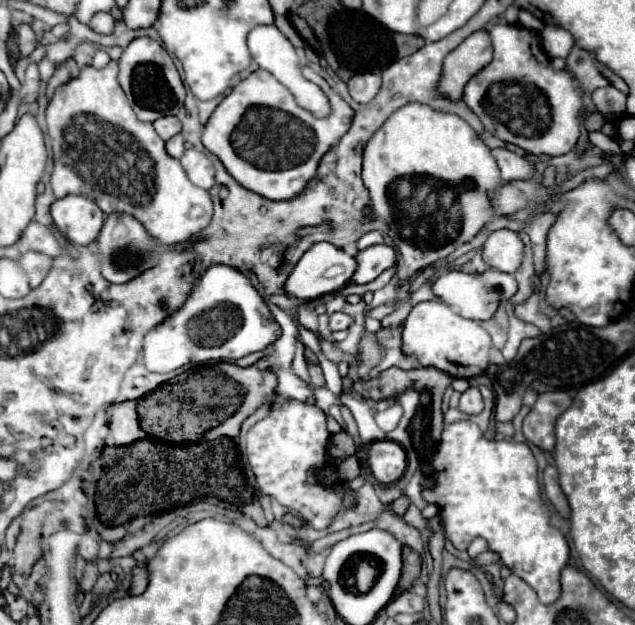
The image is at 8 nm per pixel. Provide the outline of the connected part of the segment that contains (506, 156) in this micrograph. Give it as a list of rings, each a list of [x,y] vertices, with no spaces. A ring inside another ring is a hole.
[[[494,148],[492,156],[498,162],[498,168],[502,172],[502,180],[506,180],[506,182],[508,180],[524,180],[534,174],[534,166],[526,158],[518,156],[506,148]]]

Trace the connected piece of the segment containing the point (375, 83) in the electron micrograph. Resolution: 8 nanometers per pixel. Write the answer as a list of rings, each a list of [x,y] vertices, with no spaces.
[[[364,72],[364,74],[356,74],[348,80],[348,90],[350,96],[356,102],[370,102],[378,90],[382,86],[382,76],[374,74],[374,72]]]

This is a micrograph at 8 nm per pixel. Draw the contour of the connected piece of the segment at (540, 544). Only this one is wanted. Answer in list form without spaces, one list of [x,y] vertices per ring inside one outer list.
[[[464,420],[464,422],[456,422],[456,424],[446,424],[446,430],[444,430],[444,434],[442,434],[442,442],[440,442],[440,446],[438,446],[438,452],[430,458],[430,464],[432,464],[434,472],[436,472],[436,474],[434,474],[434,476],[436,476],[436,486],[434,486],[434,488],[428,488],[428,486],[426,486],[424,498],[426,498],[428,502],[436,502],[436,504],[440,506],[440,516],[442,516],[442,522],[444,522],[444,528],[446,528],[446,538],[448,538],[456,548],[460,548],[460,550],[462,550],[462,548],[468,548],[468,544],[470,544],[476,536],[486,538],[486,540],[488,540],[488,548],[494,550],[494,552],[498,552],[500,558],[502,558],[502,562],[504,562],[516,576],[520,576],[522,580],[526,580],[526,582],[536,590],[538,598],[540,598],[544,604],[556,602],[556,600],[560,598],[560,592],[562,592],[560,572],[568,566],[570,548],[568,548],[568,542],[564,540],[564,536],[560,534],[560,530],[556,530],[556,528],[552,528],[552,526],[548,524],[550,514],[548,514],[548,508],[542,504],[542,498],[540,498],[538,466],[536,466],[536,460],[534,460],[534,454],[532,454],[530,446],[528,446],[528,444],[520,444],[520,442],[506,442],[506,440],[500,440],[500,442],[496,442],[496,440],[486,440],[484,434],[480,432],[480,428],[478,428],[474,422]]]

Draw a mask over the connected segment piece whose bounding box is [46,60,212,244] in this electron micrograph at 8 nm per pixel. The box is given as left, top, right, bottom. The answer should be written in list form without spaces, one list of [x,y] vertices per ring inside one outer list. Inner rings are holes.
[[[110,60],[104,68],[94,68],[92,64],[82,66],[76,78],[70,78],[66,84],[56,88],[48,110],[48,136],[54,152],[54,170],[52,170],[52,190],[56,198],[68,194],[82,194],[94,200],[100,210],[108,216],[114,212],[124,212],[142,222],[152,238],[162,244],[180,244],[190,236],[204,230],[212,220],[212,200],[204,188],[194,186],[184,174],[182,164],[168,156],[164,140],[156,134],[152,122],[140,122],[128,106],[128,98],[118,84],[118,62]]]

